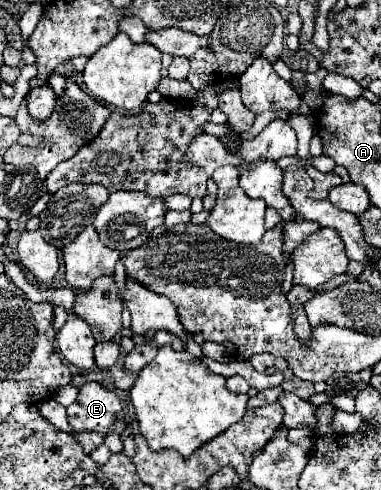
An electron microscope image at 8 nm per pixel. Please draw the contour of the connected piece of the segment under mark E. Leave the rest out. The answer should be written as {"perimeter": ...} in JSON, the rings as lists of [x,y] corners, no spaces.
{"perimeter":[[[86,382],[74,404],[68,408],[68,422],[76,432],[124,432],[124,412],[120,398],[98,382]]]}

